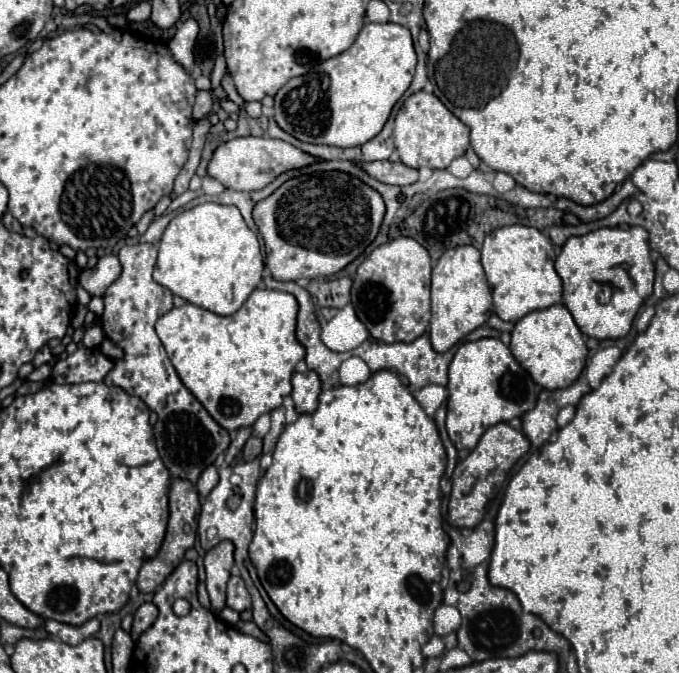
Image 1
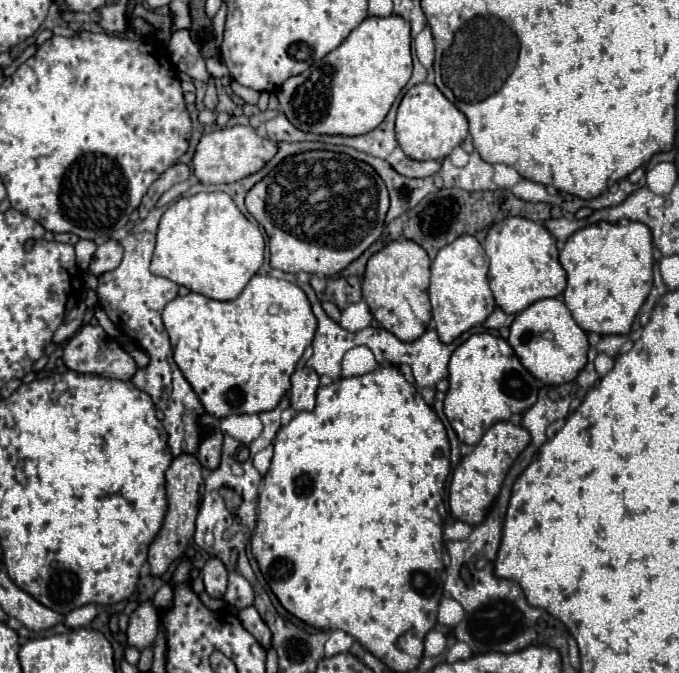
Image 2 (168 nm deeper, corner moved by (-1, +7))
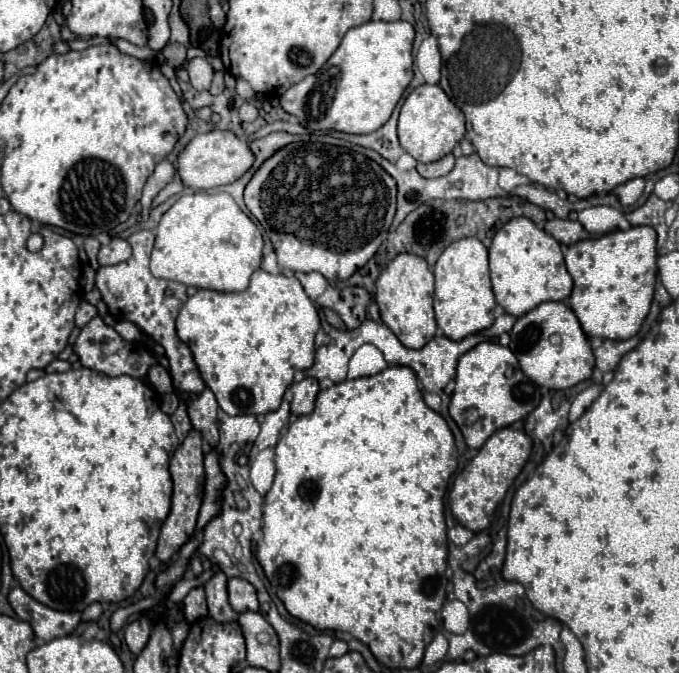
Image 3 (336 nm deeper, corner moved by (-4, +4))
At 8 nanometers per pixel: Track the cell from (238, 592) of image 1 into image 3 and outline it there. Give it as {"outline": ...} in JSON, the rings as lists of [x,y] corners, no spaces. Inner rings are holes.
{"outline":[[[230,579],[228,581],[228,601],[234,611],[244,613],[244,611],[258,611],[258,599],[256,599],[256,589],[244,581],[244,579]]]}

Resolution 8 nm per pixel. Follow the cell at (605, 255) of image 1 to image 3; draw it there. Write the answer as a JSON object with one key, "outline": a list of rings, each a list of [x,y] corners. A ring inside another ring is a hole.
{"outline":[[[646,225],[631,226],[628,231],[612,231],[594,241],[586,239],[586,241],[580,241],[580,243],[568,247],[566,267],[574,279],[570,307],[576,313],[578,321],[582,325],[582,331],[588,337],[624,341],[624,339],[634,337],[640,331],[640,327],[650,311],[650,303],[652,303],[652,295],[654,295],[656,257],[658,257],[656,255],[656,231]],[[638,275],[646,281],[646,287],[638,287]]]}

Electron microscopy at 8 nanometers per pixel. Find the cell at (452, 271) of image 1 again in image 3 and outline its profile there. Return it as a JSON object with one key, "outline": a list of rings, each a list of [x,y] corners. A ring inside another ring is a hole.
{"outline":[[[466,237],[446,247],[434,265],[434,277],[436,323],[448,339],[460,341],[466,335],[488,329],[494,323],[492,309],[496,307],[496,301],[488,275],[488,249],[476,237]]]}

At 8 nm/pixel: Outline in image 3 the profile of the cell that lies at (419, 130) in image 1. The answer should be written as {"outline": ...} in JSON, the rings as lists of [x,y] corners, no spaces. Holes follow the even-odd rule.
{"outline":[[[420,85],[404,101],[398,119],[398,139],[418,163],[432,163],[448,155],[464,137],[464,115],[440,85]]]}

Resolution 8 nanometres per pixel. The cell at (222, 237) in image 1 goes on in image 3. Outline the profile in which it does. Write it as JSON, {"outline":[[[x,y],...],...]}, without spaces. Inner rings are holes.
{"outline":[[[190,193],[182,195],[160,219],[156,227],[156,243],[152,249],[150,271],[154,277],[166,281],[178,281],[184,285],[214,289],[214,291],[244,291],[250,283],[250,275],[260,267],[262,261],[262,233],[256,223],[236,205],[228,193]]]}

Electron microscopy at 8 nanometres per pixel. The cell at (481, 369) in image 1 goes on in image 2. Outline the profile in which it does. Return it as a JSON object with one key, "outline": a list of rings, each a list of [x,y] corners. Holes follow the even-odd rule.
{"outline":[[[489,332],[473,334],[453,354],[448,364],[449,388],[445,396],[445,416],[459,440],[475,446],[483,432],[495,422],[509,420],[515,412],[525,412],[535,404],[541,382],[531,376],[515,356],[507,340],[491,336]]]}

